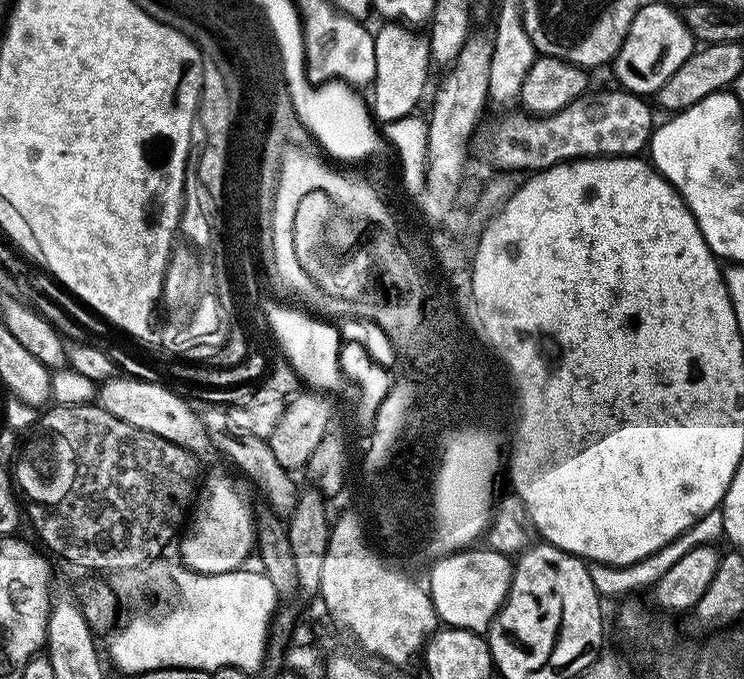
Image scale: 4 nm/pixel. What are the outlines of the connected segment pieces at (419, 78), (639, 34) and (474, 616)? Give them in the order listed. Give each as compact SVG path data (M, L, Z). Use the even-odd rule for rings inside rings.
M388 22L381 32L375 33L374 70L376 77L372 79L370 91L370 111L381 125L394 122L398 118L406 118L417 111L420 99L424 96L424 87L428 84L428 37L405 27L403 23Z
M641 3L640 9L634 14L634 22L630 22L630 30L614 61L616 80L620 83L617 85L625 92L634 92L645 98L651 97L659 88L666 86L666 81L674 75L674 70L678 70L678 66L682 66L682 62L686 62L686 58L692 56L697 44L698 41L690 34L683 15L677 9L675 12L668 4Z
M472 546L465 551L454 552L442 557L431 565L432 573L428 576L426 591L432 598L439 623L450 628L465 628L471 632L487 633L492 619L498 614L512 585L513 561L502 553L487 546Z

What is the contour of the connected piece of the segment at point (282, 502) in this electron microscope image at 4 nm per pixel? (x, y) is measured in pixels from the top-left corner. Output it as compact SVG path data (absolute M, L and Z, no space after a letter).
M223 407L221 409L203 409L202 419L204 428L208 431L212 448L215 451L220 451L224 456L229 456L246 475L252 478L253 482L264 491L265 496L268 498L268 504L272 507L269 509L280 514L291 513L292 508L296 505L298 487L296 488L295 482L292 481L293 473L282 467L278 462L278 458L274 458L274 450L268 445L268 441L235 428L228 421L227 411Z

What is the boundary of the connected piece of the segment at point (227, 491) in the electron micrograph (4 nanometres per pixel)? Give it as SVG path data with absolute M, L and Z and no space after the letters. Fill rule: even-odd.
M212 472L208 481L203 481L198 492L198 499L190 512L190 519L179 537L180 560L183 567L190 572L198 572L201 576L213 576L214 574L226 574L245 567L248 555L253 555L256 545L256 530L258 527L257 517L252 517L252 508L248 500L236 489L236 484L224 472Z

